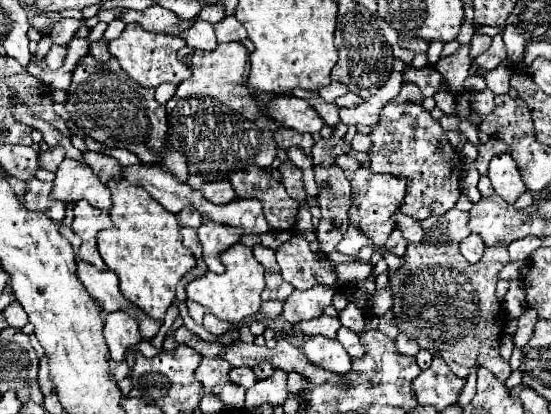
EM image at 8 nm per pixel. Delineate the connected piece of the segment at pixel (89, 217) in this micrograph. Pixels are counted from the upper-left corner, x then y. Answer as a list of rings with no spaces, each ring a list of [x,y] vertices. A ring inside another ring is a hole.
[[[85,199],[77,201],[75,203],[75,219],[71,225],[71,229],[83,239],[83,245],[77,251],[77,257],[87,259],[87,263],[97,265],[99,269],[107,269],[105,261],[101,259],[99,249],[97,249],[97,233],[101,229],[109,229],[109,225],[111,225],[109,211],[91,207],[91,203],[87,203]]]

